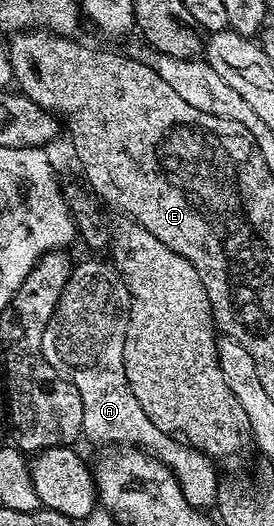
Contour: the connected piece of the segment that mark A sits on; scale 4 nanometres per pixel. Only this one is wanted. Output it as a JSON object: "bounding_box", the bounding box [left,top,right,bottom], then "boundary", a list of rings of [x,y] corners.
{"bounding_box":[42,261,217,508],"boundary":[[[107,261],[84,262],[75,267],[68,283],[62,288],[58,304],[46,324],[46,332],[42,332],[42,352],[44,359],[59,374],[64,375],[68,381],[78,388],[78,396],[82,396],[82,420],[84,421],[83,437],[92,442],[101,442],[108,446],[111,442],[117,442],[120,448],[143,448],[147,453],[157,457],[173,474],[176,475],[176,483],[182,488],[186,500],[197,508],[215,507],[217,463],[207,454],[201,454],[199,450],[192,449],[183,441],[177,440],[173,435],[159,430],[142,412],[142,404],[134,400],[134,392],[130,392],[126,380],[126,368],[124,367],[124,341],[126,340],[126,324],[128,323],[128,309],[132,307],[132,297],[128,295],[128,286],[124,279]]]}

